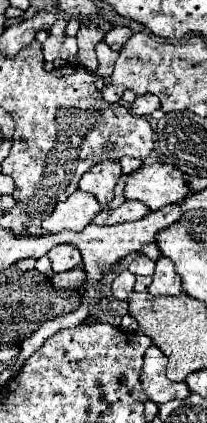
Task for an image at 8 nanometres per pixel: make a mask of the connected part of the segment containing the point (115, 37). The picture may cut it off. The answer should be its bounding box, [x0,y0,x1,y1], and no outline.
[104,26,132,50]

